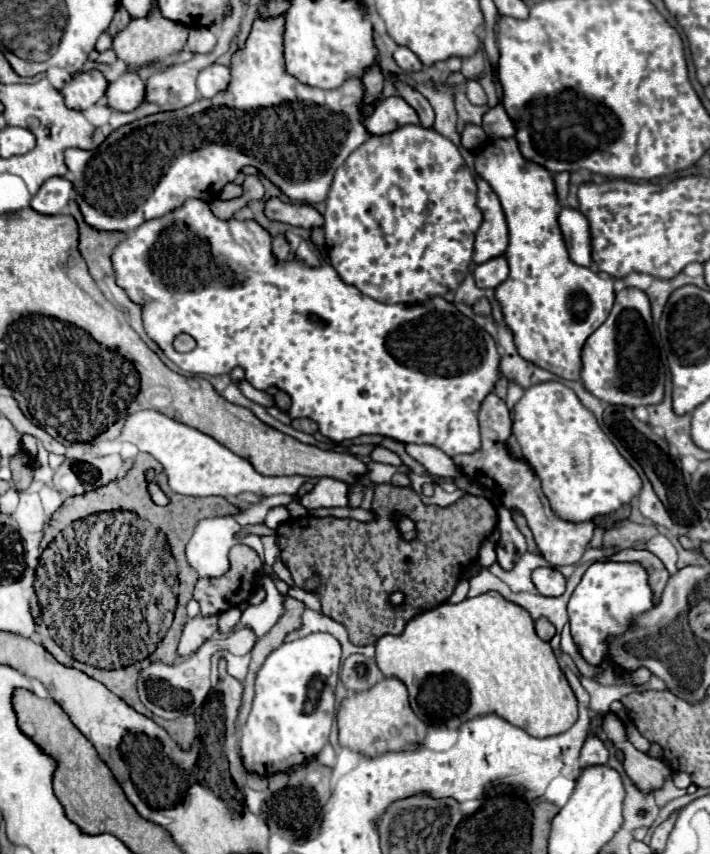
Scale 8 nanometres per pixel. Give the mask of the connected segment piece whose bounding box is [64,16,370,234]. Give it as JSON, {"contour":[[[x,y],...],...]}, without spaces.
{"contour":[[[256,18],[252,32],[246,40],[246,48],[232,56],[232,80],[228,88],[216,94],[212,100],[196,100],[194,104],[172,110],[158,112],[126,124],[114,130],[98,150],[70,148],[64,152],[66,168],[72,172],[74,180],[74,200],[80,208],[84,222],[98,232],[132,232],[142,222],[150,218],[160,218],[176,208],[180,208],[188,198],[198,198],[204,202],[214,200],[226,182],[234,182],[242,166],[256,166],[266,178],[270,178],[280,190],[304,204],[324,202],[334,178],[334,170],[360,146],[370,134],[360,122],[358,106],[362,102],[362,82],[352,78],[336,90],[308,88],[300,84],[294,76],[284,72],[282,56],[282,32],[284,18]]]}

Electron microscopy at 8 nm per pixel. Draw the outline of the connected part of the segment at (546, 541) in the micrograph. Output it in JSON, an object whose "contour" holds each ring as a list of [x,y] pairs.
{"contour":[[[490,394],[480,408],[480,430],[482,430],[480,450],[476,450],[468,456],[454,456],[454,462],[458,466],[462,466],[464,474],[468,478],[476,480],[480,486],[488,488],[490,492],[502,494],[502,498],[508,498],[506,508],[510,512],[518,512],[526,518],[526,522],[534,534],[534,540],[538,544],[538,550],[552,566],[576,564],[582,558],[582,554],[592,538],[594,524],[592,522],[572,524],[568,520],[560,520],[560,516],[556,516],[556,512],[552,512],[548,498],[544,496],[544,492],[540,488],[540,480],[534,474],[534,470],[528,464],[520,464],[516,458],[512,458],[506,448],[506,440],[510,436],[510,426],[512,426],[512,422],[510,422],[506,404],[496,394]]]}

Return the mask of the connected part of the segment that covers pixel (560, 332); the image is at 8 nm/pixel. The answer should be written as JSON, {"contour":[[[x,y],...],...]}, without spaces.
{"contour":[[[514,138],[490,140],[480,152],[476,152],[476,172],[492,186],[492,190],[500,198],[508,222],[510,242],[504,258],[508,260],[510,274],[508,280],[504,280],[504,284],[494,288],[494,298],[502,306],[504,322],[514,334],[514,344],[518,348],[518,354],[526,362],[544,368],[564,380],[580,380],[584,340],[588,340],[588,336],[596,328],[600,328],[600,324],[604,324],[604,320],[608,318],[608,312],[612,310],[616,298],[614,280],[610,276],[598,276],[590,268],[578,266],[570,260],[564,238],[556,222],[560,204],[556,200],[554,180],[546,168],[522,158]]]}

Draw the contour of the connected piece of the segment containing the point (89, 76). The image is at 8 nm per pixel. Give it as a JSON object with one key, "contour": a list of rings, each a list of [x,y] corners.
{"contour":[[[90,70],[74,74],[72,80],[68,80],[60,92],[64,94],[68,108],[82,112],[98,104],[106,96],[106,90],[108,80],[102,76],[102,72]]]}

